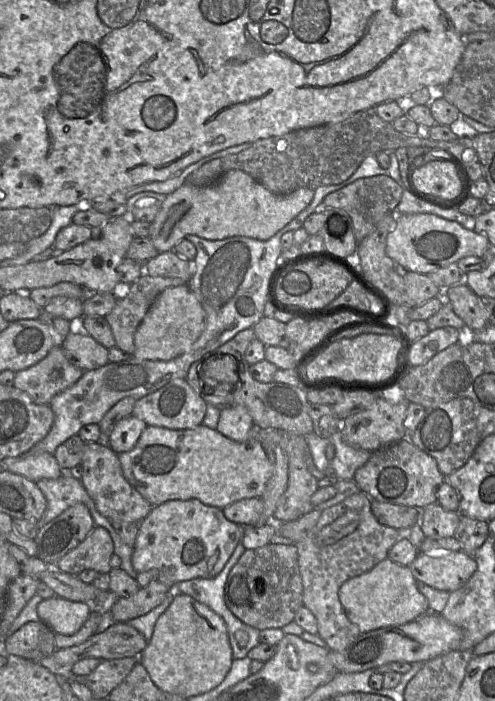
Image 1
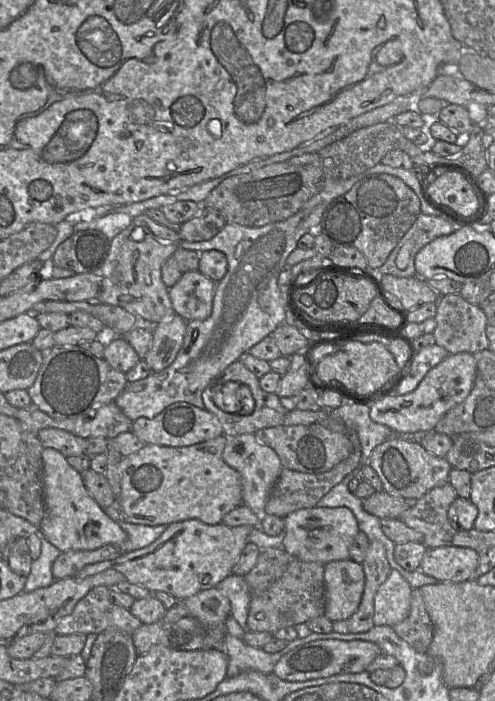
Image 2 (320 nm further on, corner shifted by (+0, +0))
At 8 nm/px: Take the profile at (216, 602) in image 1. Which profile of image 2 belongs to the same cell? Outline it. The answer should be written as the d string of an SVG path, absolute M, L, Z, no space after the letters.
M231 573L219 582L215 588L229 599L231 604L231 616L246 630L250 593L245 577Z

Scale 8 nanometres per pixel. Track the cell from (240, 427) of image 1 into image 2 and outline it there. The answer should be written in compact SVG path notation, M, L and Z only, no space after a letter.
M241 434L227 438L222 456L224 461L240 474L243 504L258 514L265 514L264 509L269 494L283 470L278 454L269 446L261 443L256 435Z

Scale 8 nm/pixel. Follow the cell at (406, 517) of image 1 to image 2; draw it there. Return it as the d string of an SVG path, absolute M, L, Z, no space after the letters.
M374 492L362 500L363 508L380 519L400 519L409 507L416 504L415 499L403 499L387 492Z

